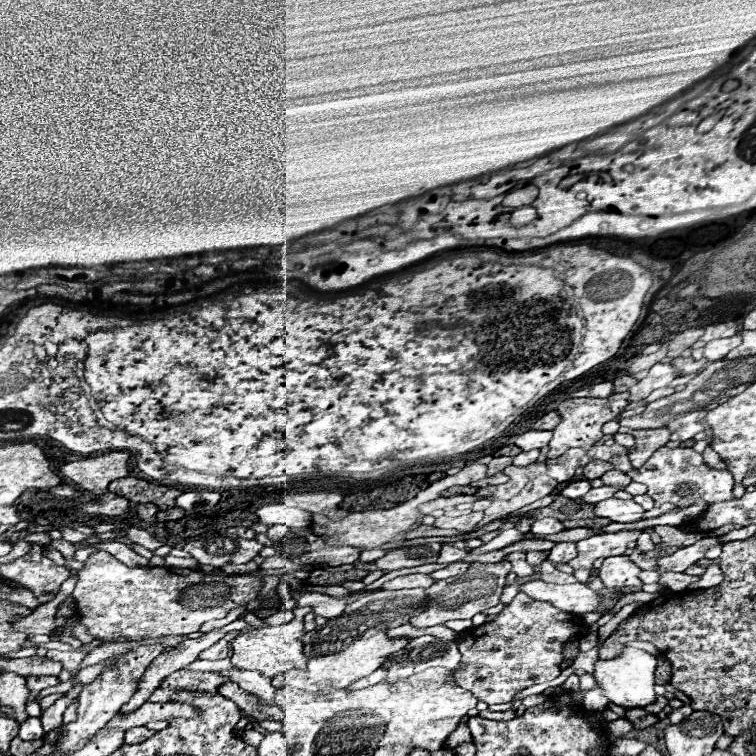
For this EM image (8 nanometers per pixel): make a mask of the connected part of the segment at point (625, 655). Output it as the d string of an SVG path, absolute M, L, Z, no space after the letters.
M624 647L622 653L614 659L598 659L594 665L594 679L602 693L616 705L632 709L632 707L646 707L654 703L656 693L654 693L654 671L656 671L656 657L650 653L636 649L636 647Z

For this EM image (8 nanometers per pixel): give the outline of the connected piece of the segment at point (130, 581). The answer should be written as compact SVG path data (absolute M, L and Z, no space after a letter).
M94 551L78 573L74 599L80 613L80 623L90 629L94 637L100 639L122 639L140 641L164 635L190 635L196 633L206 621L222 619L230 609L240 603L250 603L260 597L260 587L264 585L258 575L204 575L194 569L168 569L168 567L126 567L116 557L106 551Z

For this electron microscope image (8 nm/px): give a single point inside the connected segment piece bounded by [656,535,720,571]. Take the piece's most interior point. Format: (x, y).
(685, 556)

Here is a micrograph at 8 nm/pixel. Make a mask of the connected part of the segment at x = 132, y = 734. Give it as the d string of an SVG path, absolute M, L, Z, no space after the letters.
M134 727L126 733L126 743L140 743L140 741L152 737L152 735L154 735L154 731L150 731L146 727Z

